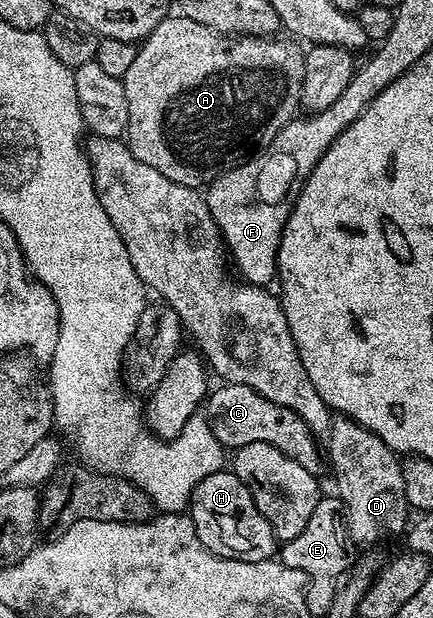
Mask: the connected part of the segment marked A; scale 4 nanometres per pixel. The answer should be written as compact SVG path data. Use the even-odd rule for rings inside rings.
M168 16L161 24L157 24L157 28L153 28L153 32L148 38L143 39L133 56L133 64L130 66L129 72L125 72L122 80L125 88L125 104L129 104L129 120L125 138L133 156L137 156L137 160L149 164L149 168L157 168L157 172L161 172L161 176L169 176L169 180L173 180L177 184L203 188L210 184L217 175L223 174L229 168L241 165L252 154L267 147L273 140L273 136L277 136L280 128L296 117L301 106L301 88L305 80L305 50L298 41L287 36L276 38L227 37L214 31L213 28L199 24L196 20L184 16L177 16L177 18Z

